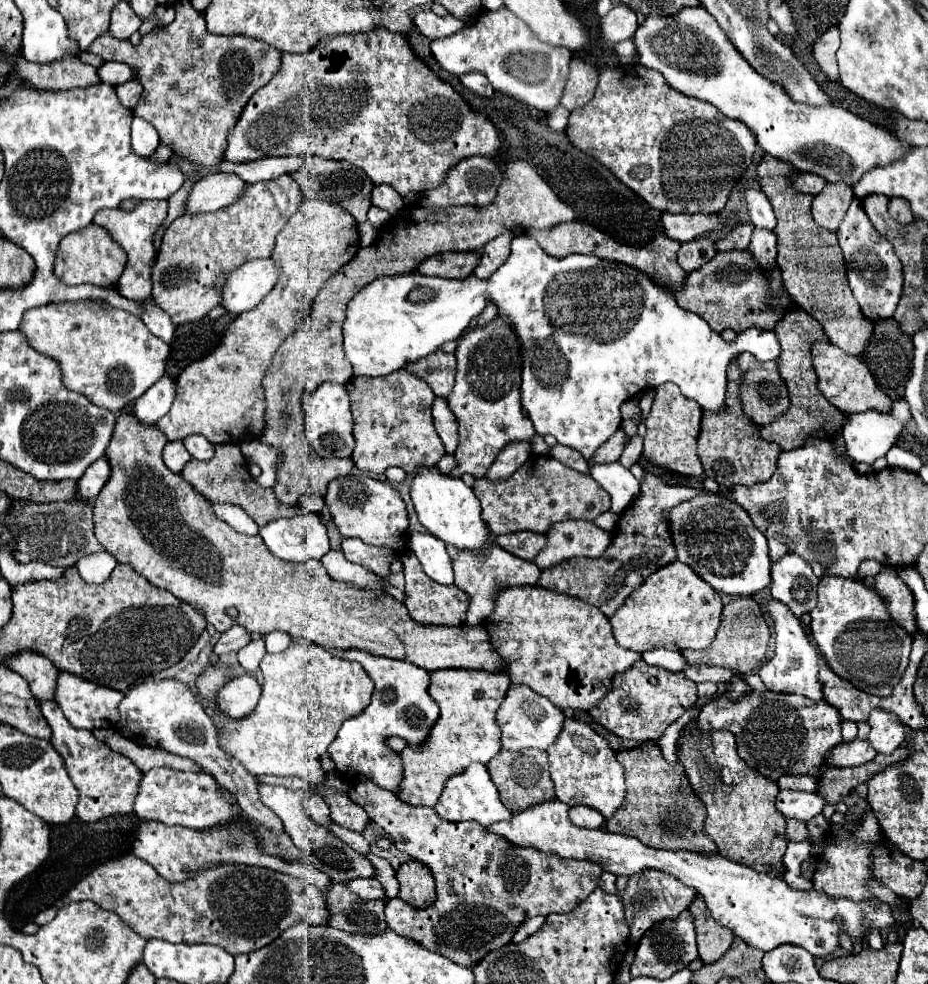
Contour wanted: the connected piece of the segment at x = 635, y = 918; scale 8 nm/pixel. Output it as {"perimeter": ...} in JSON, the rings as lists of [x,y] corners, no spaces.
{"perimeter":[[[646,869],[640,875],[630,877],[626,893],[622,897],[622,903],[626,909],[626,921],[630,927],[630,941],[638,943],[638,939],[644,935],[644,931],[650,929],[656,921],[676,919],[684,909],[690,907],[694,893],[696,891],[692,887],[686,887],[676,877],[656,871],[656,869]]]}

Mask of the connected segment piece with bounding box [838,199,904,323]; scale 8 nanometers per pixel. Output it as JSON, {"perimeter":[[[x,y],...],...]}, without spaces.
{"perimeter":[[[854,199],[840,229],[838,229],[838,241],[846,259],[848,267],[848,283],[850,289],[862,307],[862,313],[872,323],[880,319],[890,319],[898,307],[900,295],[902,295],[902,263],[894,255],[894,247],[888,239],[882,239],[870,219],[866,217],[860,199]]]}

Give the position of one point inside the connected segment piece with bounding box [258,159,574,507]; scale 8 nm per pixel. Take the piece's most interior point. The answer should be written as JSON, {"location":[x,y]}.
{"location":[313,353]}

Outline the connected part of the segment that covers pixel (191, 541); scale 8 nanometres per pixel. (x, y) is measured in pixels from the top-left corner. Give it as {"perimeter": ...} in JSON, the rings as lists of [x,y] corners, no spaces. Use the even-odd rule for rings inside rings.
{"perimeter":[[[130,407],[116,415],[114,435],[108,445],[106,457],[112,467],[110,479],[96,497],[94,503],[94,527],[96,539],[106,547],[118,563],[130,565],[136,573],[146,577],[152,585],[170,591],[174,597],[190,603],[204,619],[216,627],[216,631],[228,631],[232,625],[242,625],[248,633],[286,631],[292,637],[302,637],[308,643],[322,645],[326,649],[362,649],[372,655],[410,661],[426,671],[436,669],[482,669],[502,671],[500,657],[488,643],[488,633],[480,625],[462,627],[426,627],[414,623],[402,603],[392,595],[374,595],[350,587],[346,583],[328,577],[320,561],[308,559],[306,563],[290,563],[270,555],[270,549],[262,543],[260,535],[248,537],[234,531],[226,521],[212,513],[212,503],[200,495],[180,475],[172,473],[162,461],[162,449],[166,439],[156,427],[138,427]],[[228,607],[238,609],[238,619],[226,615]]]}

